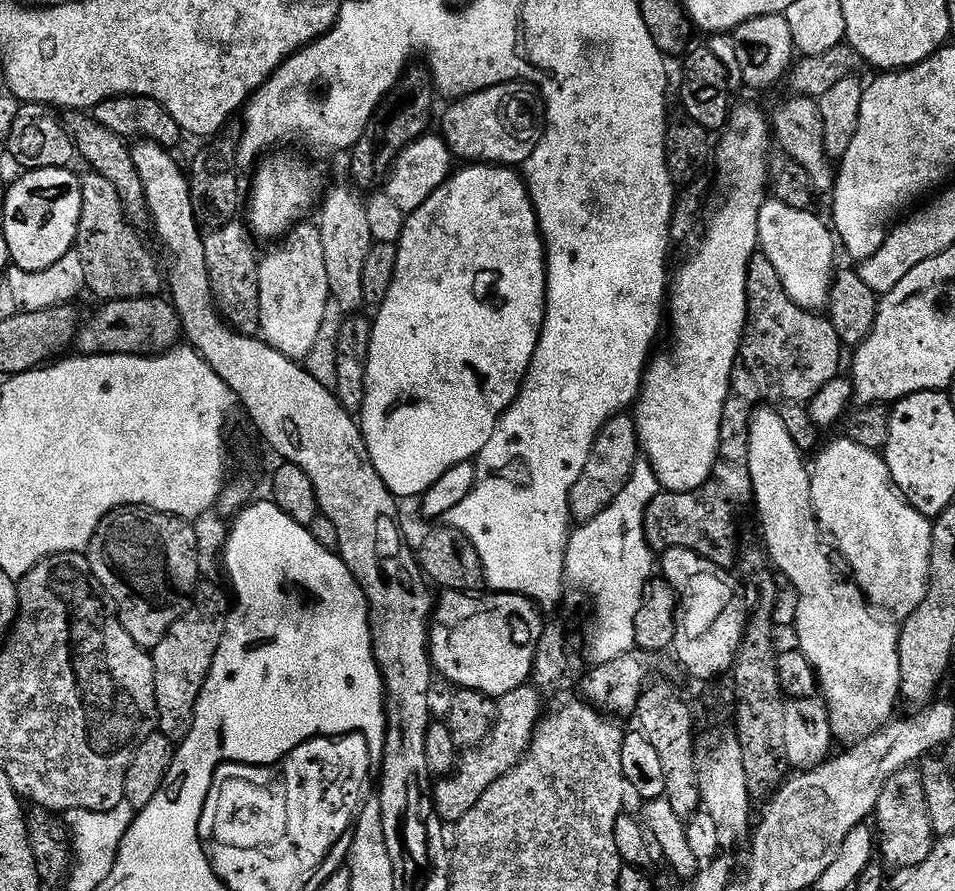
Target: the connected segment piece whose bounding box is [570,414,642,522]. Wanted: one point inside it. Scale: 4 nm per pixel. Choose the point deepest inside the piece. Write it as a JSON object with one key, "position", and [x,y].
{"position":[614,454]}

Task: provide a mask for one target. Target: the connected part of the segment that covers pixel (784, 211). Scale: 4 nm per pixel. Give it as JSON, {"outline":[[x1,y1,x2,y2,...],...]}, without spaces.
{"outline":[[769,198,764,201,762,214,758,214,758,238,760,239,759,251,766,258,770,258,774,270,778,270,778,278,786,294,790,294,792,301,809,310,820,310,827,305,834,273,838,268,836,265,838,240,833,229,825,221,824,225,814,213,815,211,812,210,794,210,794,206,786,206,786,202]]}

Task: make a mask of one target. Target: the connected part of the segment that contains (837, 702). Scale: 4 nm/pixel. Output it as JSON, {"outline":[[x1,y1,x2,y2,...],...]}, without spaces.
{"outline":[[761,406,751,413,748,420,748,465,750,466,750,478,752,479,752,495,754,497,754,508,760,511,760,524,764,527,763,547,766,549,767,555,770,557,771,563,774,565,775,571,786,577,796,590,796,623,794,631,800,639,798,649,812,664,812,668,816,673,816,683,818,685,819,695,828,706,828,717,832,723,832,734,837,741,845,740,849,746,855,746,862,740,868,740,871,736,876,735,885,727,884,724,892,716,892,711,896,708,896,700,901,699,900,695,900,655,898,654,898,646,900,645,900,629,901,625,897,623,891,612,885,612,883,608,877,608,871,603,867,596,860,591,860,588,851,579,845,578,840,580,838,573,832,569,832,560,826,553,820,549,821,529,818,527,816,511,812,508,812,477,810,475,809,465,804,465,806,460,805,453,800,451,800,447,796,444,796,438,793,429,788,429,788,424,775,412,777,409,772,406]]}

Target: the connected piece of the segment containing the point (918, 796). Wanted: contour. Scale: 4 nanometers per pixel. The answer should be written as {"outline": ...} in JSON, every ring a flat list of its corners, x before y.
{"outline":[[901,770,884,781,880,797,876,800,875,820,878,852,879,855,884,855,883,863,889,869,913,868,926,862,926,858,932,853,934,833,930,822,930,810,926,810,926,790,922,786,919,771]]}

